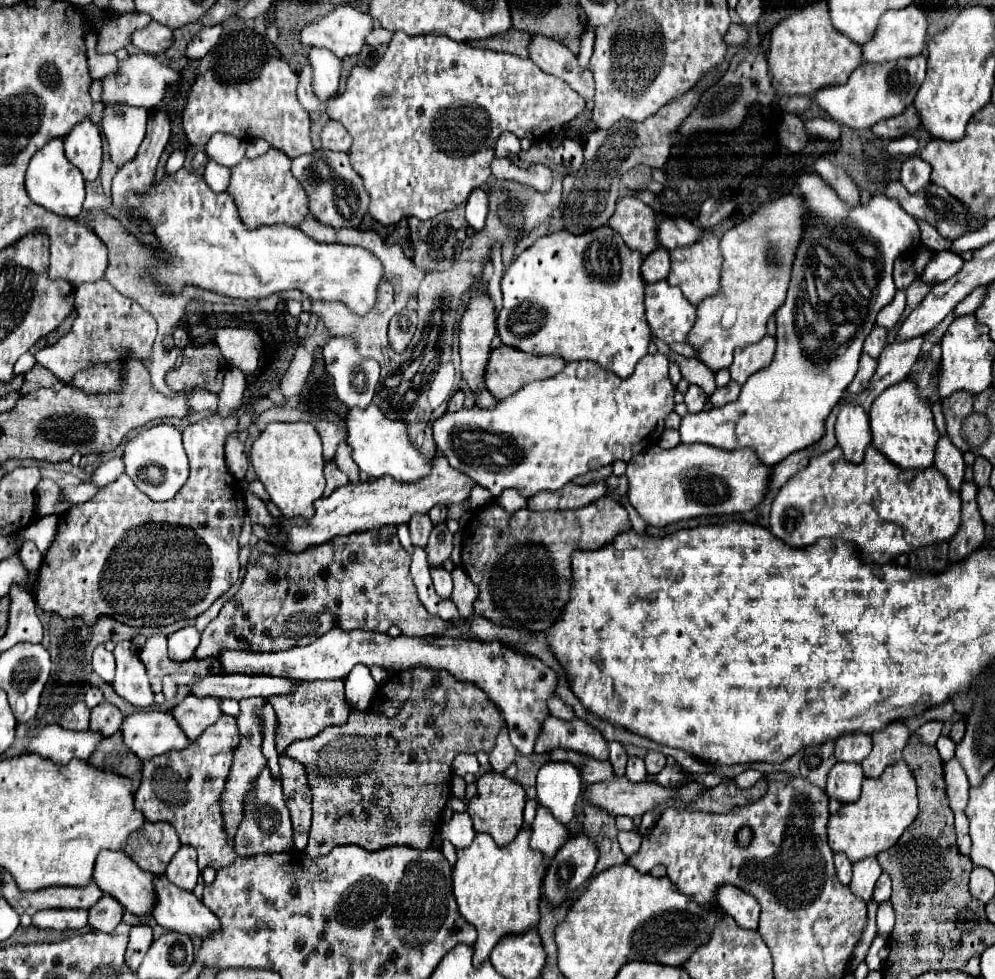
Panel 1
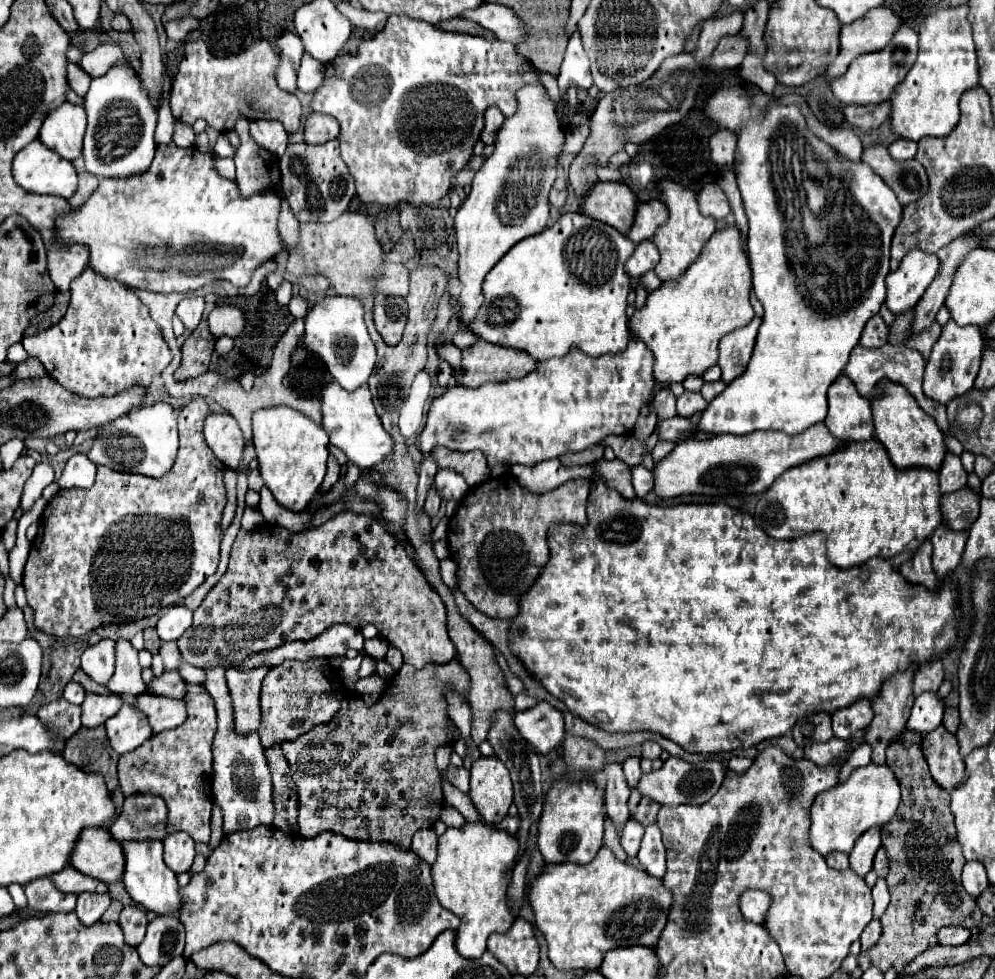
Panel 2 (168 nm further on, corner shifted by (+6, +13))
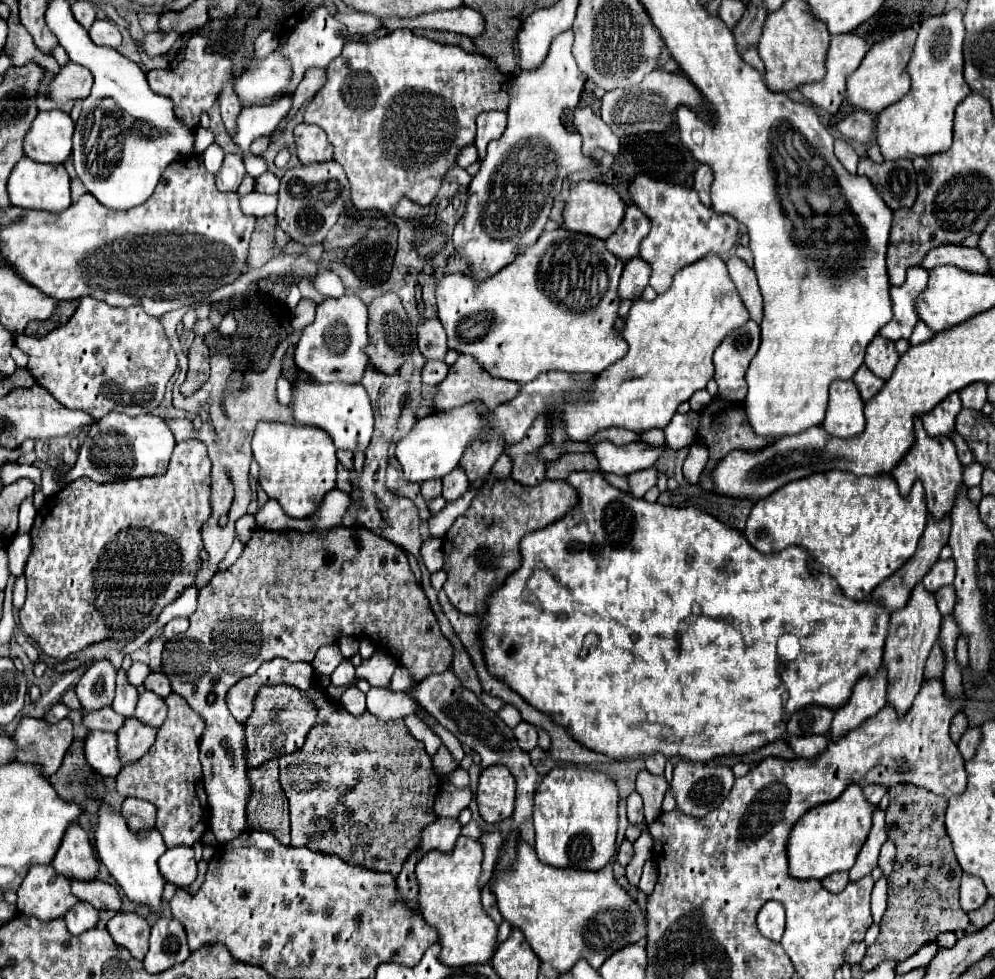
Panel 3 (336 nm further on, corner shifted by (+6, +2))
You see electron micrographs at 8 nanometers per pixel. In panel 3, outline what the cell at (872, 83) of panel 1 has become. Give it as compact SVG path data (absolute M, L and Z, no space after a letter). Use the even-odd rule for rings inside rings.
M907 28L871 46L871 50L861 60L859 68L847 78L847 102L853 108L865 110L869 114L879 114L883 108L887 108L889 104L895 104L897 100L901 100L901 96L905 96L905 92L909 92L907 64L913 54L915 38L917 38L917 32Z

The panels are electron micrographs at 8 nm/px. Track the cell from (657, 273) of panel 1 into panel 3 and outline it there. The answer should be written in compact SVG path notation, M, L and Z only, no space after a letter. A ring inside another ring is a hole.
M639 256L625 262L625 272L623 272L621 284L619 284L621 300L641 298L641 292L649 284L649 276L651 276L651 266L645 260L641 260Z

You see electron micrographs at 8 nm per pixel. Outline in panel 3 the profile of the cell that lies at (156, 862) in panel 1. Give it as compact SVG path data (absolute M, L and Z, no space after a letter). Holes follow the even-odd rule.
M125 798L121 806L121 816L127 822L127 828L131 832L147 832L155 828L157 822L157 808L151 802L139 800L139 798Z

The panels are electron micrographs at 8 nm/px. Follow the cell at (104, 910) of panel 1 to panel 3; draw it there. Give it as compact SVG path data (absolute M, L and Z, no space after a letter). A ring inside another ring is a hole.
M77 902L67 914L65 914L67 928L73 936L79 936L91 928L97 926L99 922L99 910L93 908L89 902Z

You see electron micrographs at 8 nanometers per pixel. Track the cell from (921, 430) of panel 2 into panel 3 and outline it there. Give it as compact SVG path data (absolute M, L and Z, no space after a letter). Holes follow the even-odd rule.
M915 418L915 444L909 448L909 452L903 456L903 460L893 468L891 476L899 484L899 492L905 494L905 496L909 494L913 482L921 480L923 486L925 486L925 494L927 494L927 510L935 518L941 518L943 514L947 514L951 510L957 488L963 482L963 478L961 478L961 462L957 458L953 442L947 436L931 438L925 432L923 422L919 418Z

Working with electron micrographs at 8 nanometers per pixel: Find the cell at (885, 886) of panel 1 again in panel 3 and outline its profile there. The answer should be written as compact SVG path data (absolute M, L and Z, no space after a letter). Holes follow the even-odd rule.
M887 840L881 848L881 856L879 856L879 868L883 872L883 876L887 878L893 870L893 860L895 860L895 844L891 840Z

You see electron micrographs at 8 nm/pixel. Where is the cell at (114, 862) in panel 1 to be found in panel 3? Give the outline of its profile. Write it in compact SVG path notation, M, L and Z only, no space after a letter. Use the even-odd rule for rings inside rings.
M71 824L67 828L51 866L69 880L97 880L99 858L81 826Z

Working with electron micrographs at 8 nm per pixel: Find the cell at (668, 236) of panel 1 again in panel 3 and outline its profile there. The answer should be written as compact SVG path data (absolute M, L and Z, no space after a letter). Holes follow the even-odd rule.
M629 206L625 212L625 220L621 222L621 228L617 228L617 232L609 236L605 244L615 256L621 256L627 262L639 254L639 244L649 230L649 218L637 206Z

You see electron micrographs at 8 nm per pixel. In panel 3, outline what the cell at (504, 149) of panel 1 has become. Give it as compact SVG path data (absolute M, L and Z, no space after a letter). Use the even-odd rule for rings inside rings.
M483 112L477 116L477 138L475 146L479 150L479 160L485 158L487 144L503 134L507 126L507 114L505 112Z

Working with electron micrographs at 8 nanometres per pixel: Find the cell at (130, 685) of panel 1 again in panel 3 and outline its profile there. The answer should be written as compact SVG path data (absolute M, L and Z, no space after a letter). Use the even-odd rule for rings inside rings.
M121 668L117 672L117 696L113 700L113 710L119 712L121 716L133 716L137 700L139 700L139 692L133 684L129 684L127 672Z

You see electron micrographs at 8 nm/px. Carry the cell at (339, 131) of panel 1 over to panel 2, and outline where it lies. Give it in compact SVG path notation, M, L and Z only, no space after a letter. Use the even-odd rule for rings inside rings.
M313 111L305 119L303 133L305 133L305 143L323 145L329 139L335 139L339 135L339 123L329 115L321 115Z

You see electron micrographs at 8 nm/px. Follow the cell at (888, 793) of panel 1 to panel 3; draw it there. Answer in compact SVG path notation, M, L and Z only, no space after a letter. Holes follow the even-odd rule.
M851 782L845 792L823 806L811 808L799 822L797 828L793 828L789 836L789 870L795 878L817 878L823 880L825 876L839 872L839 870L851 870L855 864L855 858L867 840L871 832L871 818L877 808L886 810L889 805L887 794L879 804L867 802L863 788Z

